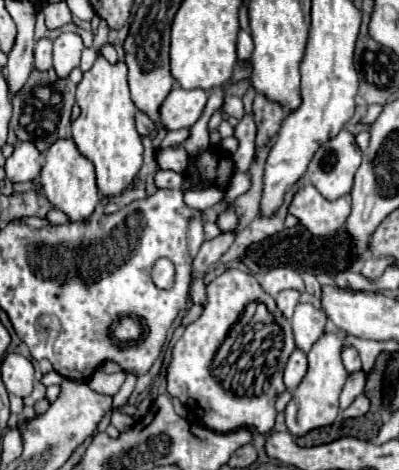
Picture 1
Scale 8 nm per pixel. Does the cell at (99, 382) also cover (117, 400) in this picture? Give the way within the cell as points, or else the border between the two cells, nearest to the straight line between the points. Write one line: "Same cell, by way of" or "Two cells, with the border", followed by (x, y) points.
Two cells, with the border (112, 396), (118, 393), (120, 387), (124, 384), (124, 381), (126, 380), (127, 374)

